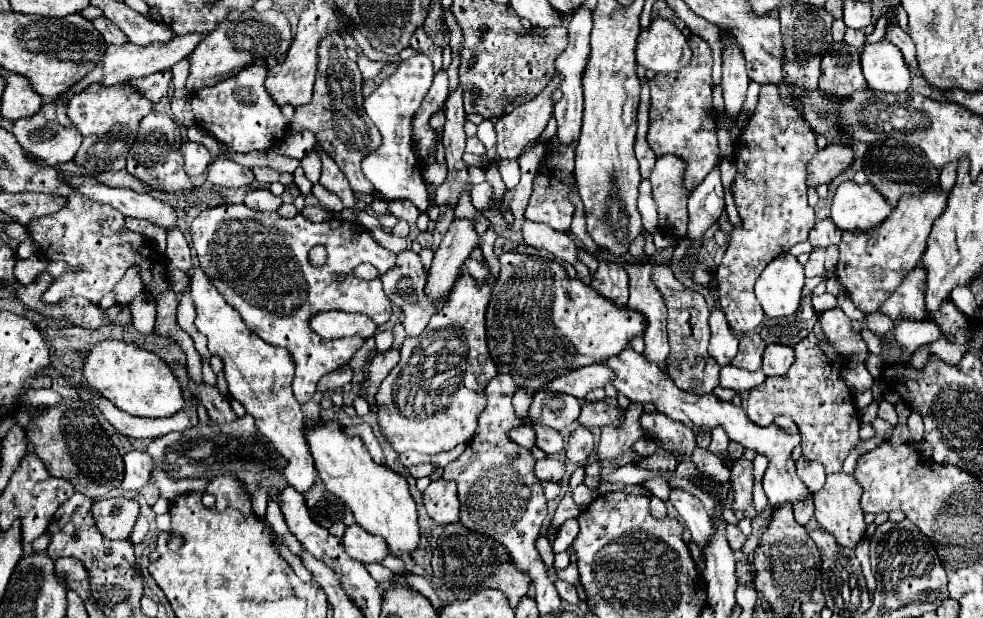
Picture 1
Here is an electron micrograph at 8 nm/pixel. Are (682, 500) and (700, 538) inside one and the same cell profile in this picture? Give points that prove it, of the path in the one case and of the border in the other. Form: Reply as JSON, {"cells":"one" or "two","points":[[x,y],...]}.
{"cells":"one","points":[[691,519]]}

